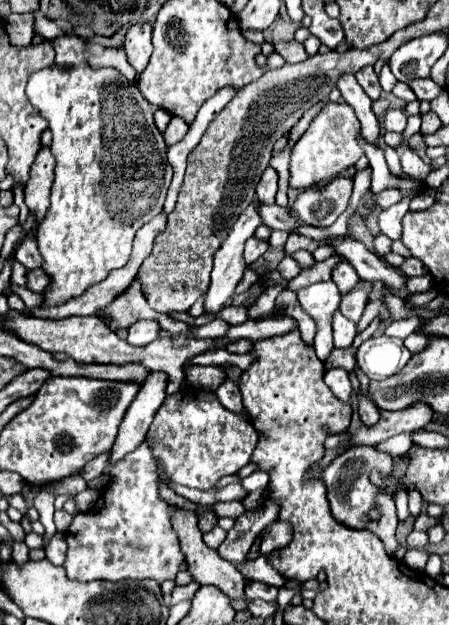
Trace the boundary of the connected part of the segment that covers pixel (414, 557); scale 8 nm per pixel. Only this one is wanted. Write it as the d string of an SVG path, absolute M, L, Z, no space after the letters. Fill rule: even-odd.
M407 550L403 562L413 570L423 570L429 556L431 556L431 552L427 552L427 550Z

